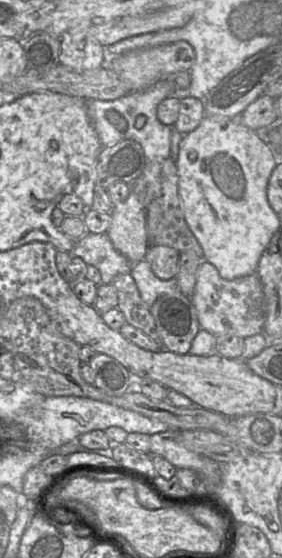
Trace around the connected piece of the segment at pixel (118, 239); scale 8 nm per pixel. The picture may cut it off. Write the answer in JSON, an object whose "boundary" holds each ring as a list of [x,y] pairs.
{"boundary":[[[131,191],[128,198],[114,205],[107,235],[115,249],[132,264],[145,258],[149,248],[145,210],[138,196]]]}

